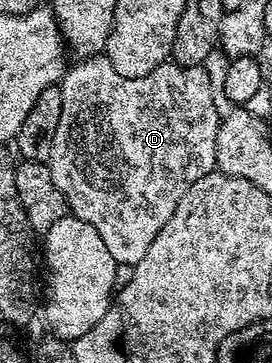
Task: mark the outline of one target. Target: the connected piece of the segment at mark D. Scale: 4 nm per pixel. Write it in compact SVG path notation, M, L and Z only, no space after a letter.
M112 61L102 63L102 79L94 79L94 83L60 83L64 97L64 110L60 112L60 126L56 129L56 141L52 141L52 153L48 166L52 173L52 181L56 181L56 189L64 193L69 214L75 215L80 221L88 221L96 233L100 233L108 253L120 265L133 265L148 253L148 245L156 241L156 237L168 225L172 213L176 213L176 205L200 181L200 177L211 175L216 169L216 133L220 122L220 112L216 109L212 97L212 85L208 81L208 73L200 67L180 67L173 61L161 63L152 73L144 77L120 77L116 69L112 69Z

